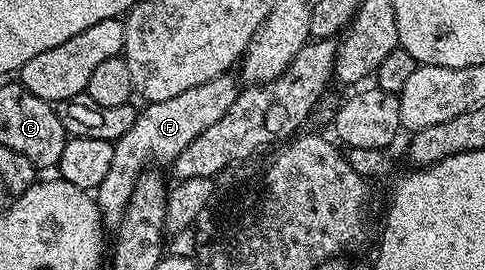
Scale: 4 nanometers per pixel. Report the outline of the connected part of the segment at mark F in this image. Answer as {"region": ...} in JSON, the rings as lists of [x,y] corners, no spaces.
{"region":[[[222,73],[216,79],[208,79],[208,83],[200,83],[200,87],[191,87],[189,91],[175,95],[172,99],[149,102],[138,112],[138,117],[116,142],[113,142],[113,155],[108,172],[95,190],[94,198],[101,213],[103,226],[110,231],[118,228],[125,213],[137,179],[154,159],[172,163],[216,119],[224,119],[224,111],[236,103],[240,92],[237,80],[233,81],[230,73]]]}

